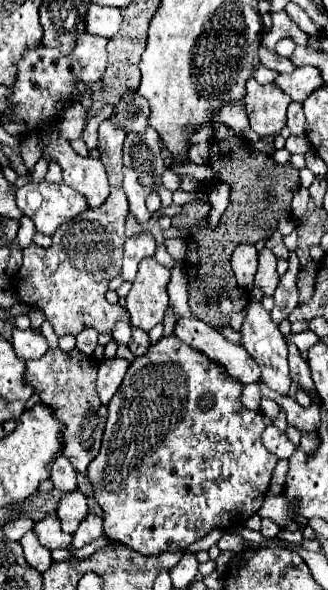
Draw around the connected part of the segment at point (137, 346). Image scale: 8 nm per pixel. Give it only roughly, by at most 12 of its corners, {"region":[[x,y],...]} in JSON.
{"region":[[132,328],[128,344],[134,356],[142,356],[150,346],[144,330]]}

